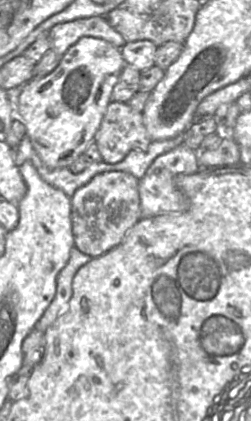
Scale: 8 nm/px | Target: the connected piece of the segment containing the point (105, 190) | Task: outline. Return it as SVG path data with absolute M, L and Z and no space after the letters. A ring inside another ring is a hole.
M123 171L97 174L76 190L71 198L71 221L75 247L98 257L119 245L125 234L140 220L139 179Z

